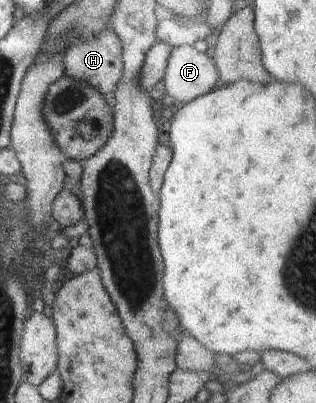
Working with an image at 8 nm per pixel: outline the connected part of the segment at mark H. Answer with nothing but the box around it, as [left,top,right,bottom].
[63,29,122,99]

